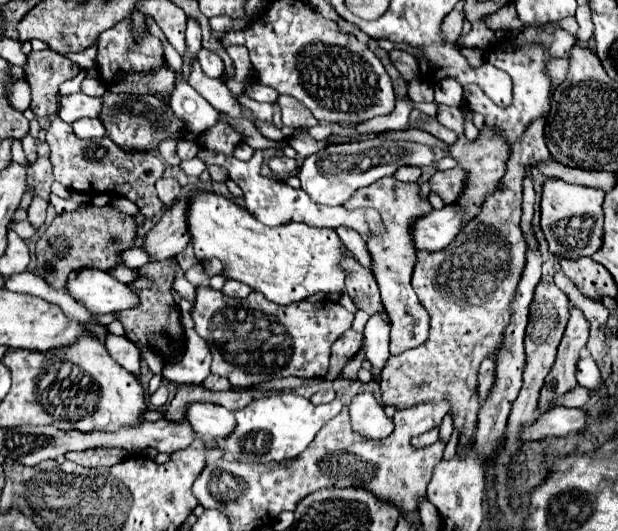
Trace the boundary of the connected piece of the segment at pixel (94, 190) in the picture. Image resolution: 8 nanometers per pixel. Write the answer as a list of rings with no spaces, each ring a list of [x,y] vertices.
[[[55,118],[47,130],[47,144],[49,144],[49,158],[53,164],[55,180],[61,182],[65,188],[85,194],[87,198],[93,198],[95,194],[115,194],[123,196],[139,206],[139,212],[145,218],[153,218],[161,214],[163,204],[157,198],[155,182],[161,178],[165,166],[161,158],[149,152],[129,152],[117,146],[111,138],[103,136],[99,140],[81,140],[73,136],[73,128],[63,122],[61,118]]]

